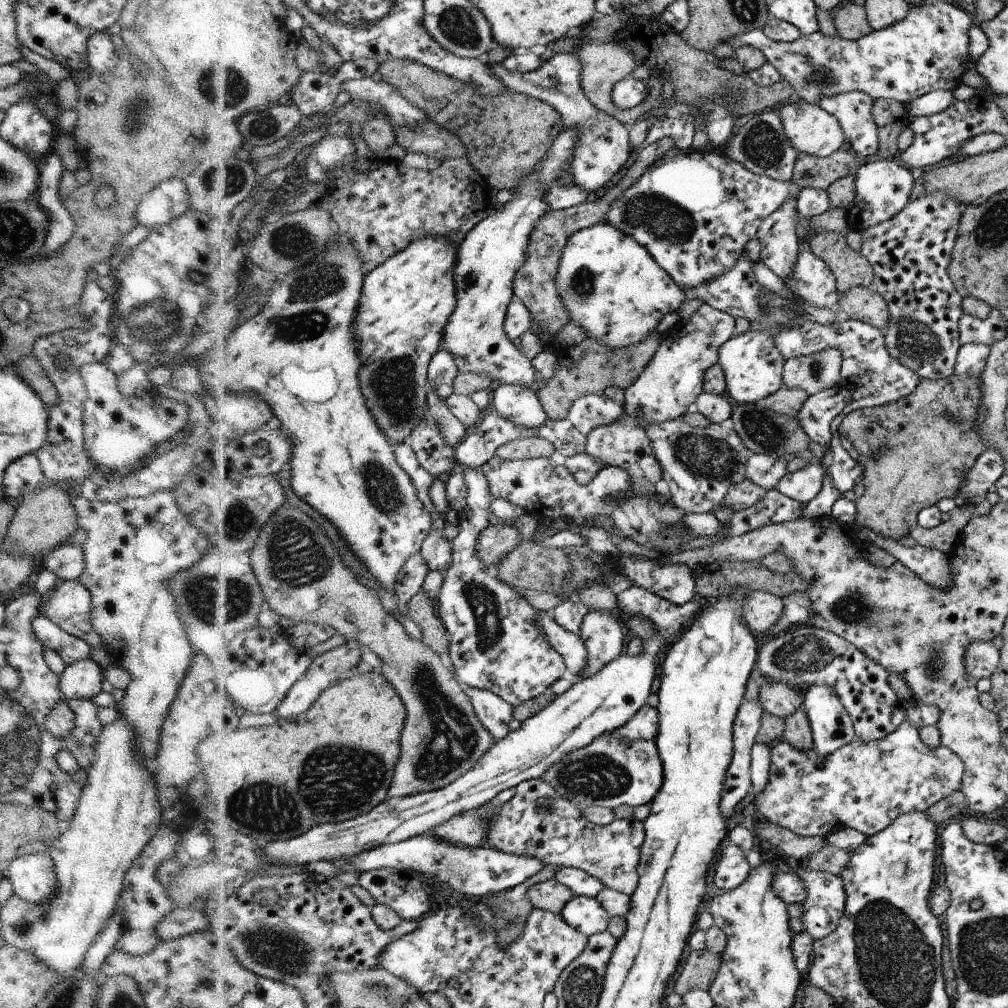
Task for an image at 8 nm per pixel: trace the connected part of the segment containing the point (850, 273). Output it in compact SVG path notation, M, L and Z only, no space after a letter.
M823 232L815 235L809 242L810 251L821 258L835 273L835 282L838 284L840 295L852 287L872 287L874 280L874 270L866 262L866 258L861 253L852 250L845 242L845 236L834 234L834 232Z

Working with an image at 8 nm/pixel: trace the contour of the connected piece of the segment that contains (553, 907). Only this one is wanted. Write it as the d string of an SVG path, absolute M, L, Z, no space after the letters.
M554 879L534 884L526 896L530 899L530 904L533 904L533 908L552 911L554 914L560 914L564 906L575 897L568 886Z

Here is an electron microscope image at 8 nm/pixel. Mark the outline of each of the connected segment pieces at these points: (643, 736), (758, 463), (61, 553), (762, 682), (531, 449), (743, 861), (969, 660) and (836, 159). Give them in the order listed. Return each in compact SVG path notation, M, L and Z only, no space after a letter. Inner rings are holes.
M649 705L643 706L630 722L611 731L611 734L614 738L626 738L630 742L655 740L659 734L659 711Z
M762 453L751 455L747 464L748 478L766 491L774 489L780 478L787 473L786 462L779 459Z
M65 541L41 557L40 568L48 569L64 581L77 580L84 568L83 545Z
M762 676L759 680L759 700L767 713L788 718L803 706L803 697L794 687L782 682L768 682Z
M520 438L503 444L494 452L503 459L552 458L554 445L544 438Z
M726 844L714 863L714 886L720 890L734 890L747 880L751 873L744 851L736 845Z
M972 642L966 648L964 667L977 681L990 678L1000 664L1000 651L992 642Z
M843 147L827 157L800 153L791 182L798 190L806 187L826 190L833 182L845 176L855 176L856 170L856 154Z

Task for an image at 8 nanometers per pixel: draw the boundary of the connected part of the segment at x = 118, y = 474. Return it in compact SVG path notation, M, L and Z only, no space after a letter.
M106 361L102 363L86 362L82 364L82 370L79 373L84 380L86 392L88 392L86 402L84 402L84 416L82 416L84 452L90 458L94 472L104 476L106 480L122 480L122 478L142 470L146 466L144 460L150 463L156 458L154 451L160 444L171 443L172 438L178 436L189 424L188 417L190 414L187 403L161 396L154 388L142 395L124 396L117 388L118 376L108 368Z

